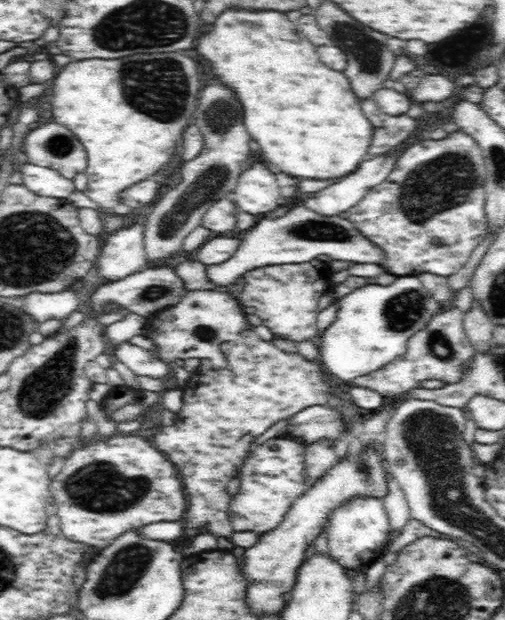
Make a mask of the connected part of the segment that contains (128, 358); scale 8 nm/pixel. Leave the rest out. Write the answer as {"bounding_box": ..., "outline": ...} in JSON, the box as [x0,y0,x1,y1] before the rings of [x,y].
{"bounding_box":[114,342,172,380],"outline":[[[127,342],[116,348],[114,356],[139,377],[144,376],[162,380],[162,378],[170,376],[170,372],[172,372],[172,368],[168,366],[167,362],[150,358],[152,356],[150,351],[132,346]]]}

